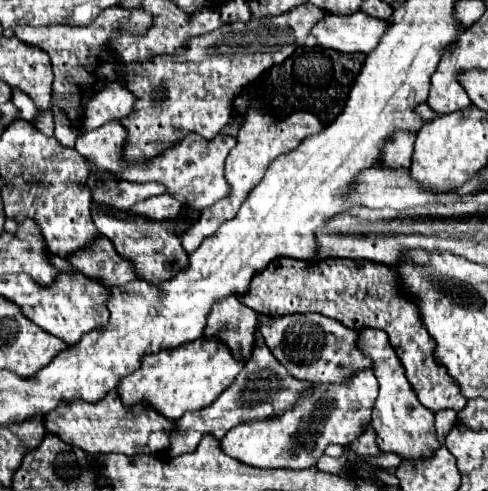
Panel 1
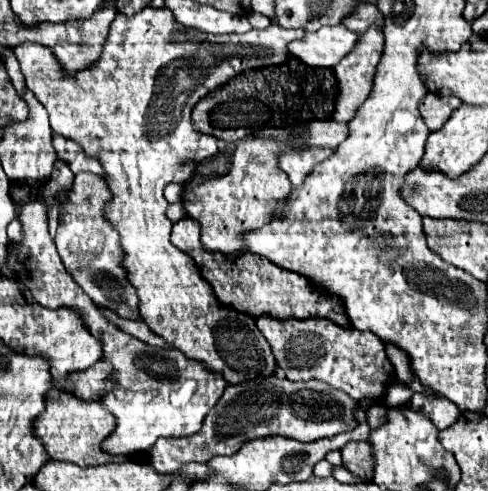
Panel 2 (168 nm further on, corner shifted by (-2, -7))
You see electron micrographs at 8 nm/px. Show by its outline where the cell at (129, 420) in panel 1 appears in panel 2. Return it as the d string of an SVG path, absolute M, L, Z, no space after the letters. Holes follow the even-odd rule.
M52 387L50 395L46 395L46 411L42 411L38 419L34 419L34 435L42 439L48 457L56 461L70 461L80 467L122 463L126 461L126 457L112 457L102 451L102 439L110 435L114 425L114 415L108 413L102 405L86 403L84 399L74 399L74 395Z

